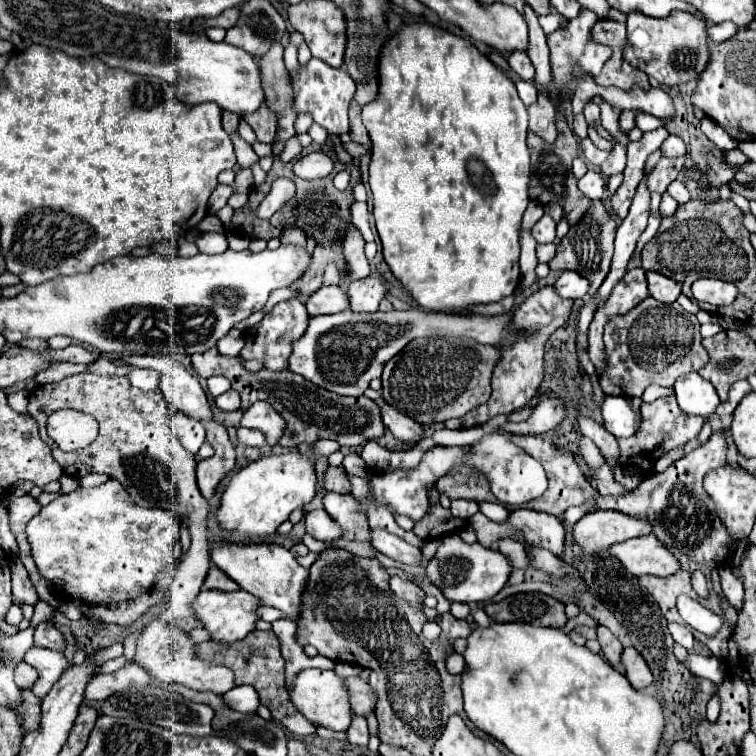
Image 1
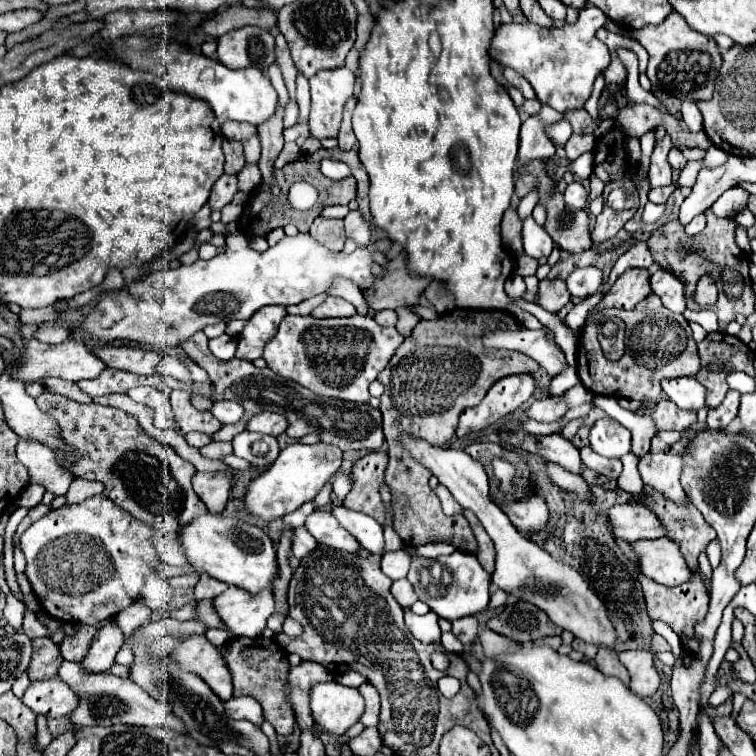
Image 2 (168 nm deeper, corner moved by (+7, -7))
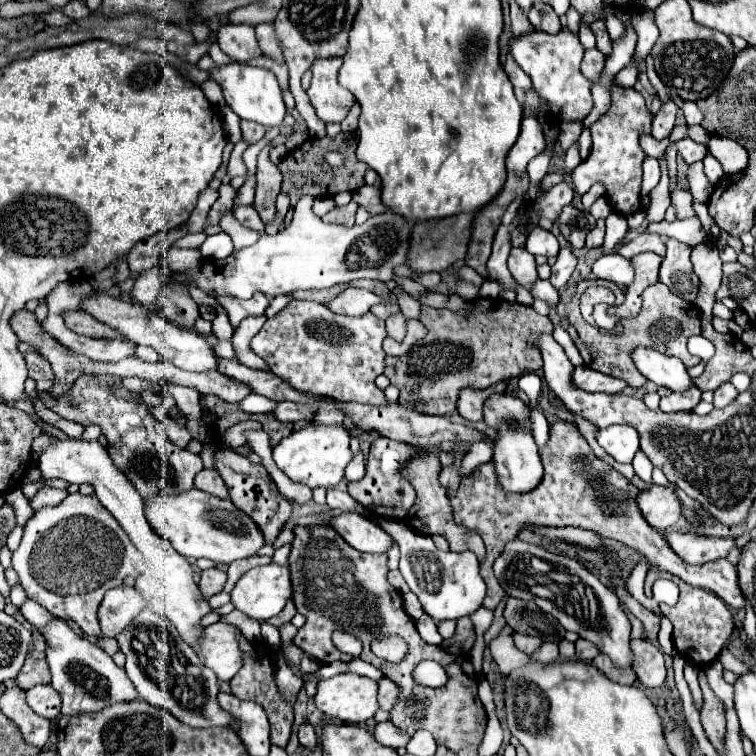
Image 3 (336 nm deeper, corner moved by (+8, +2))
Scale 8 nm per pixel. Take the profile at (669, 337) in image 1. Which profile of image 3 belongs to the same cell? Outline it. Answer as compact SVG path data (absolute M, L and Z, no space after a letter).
M584 280L578 284L576 288L576 294L572 296L570 302L560 302L556 306L556 312L560 316L560 322L562 322L562 328L570 334L570 338L574 340L580 356L584 358L584 366L592 368L592 370L598 370L606 376L612 376L612 378L620 378L624 380L630 388L642 388L646 384L646 378L636 370L634 366L634 360L632 360L632 354L636 348L654 348L658 352L664 352L668 356L676 356L680 358L688 368L690 366L696 366L700 364L700 358L698 356L692 356L686 348L686 340L692 336L692 334L700 334L700 310L692 304L692 302L684 302L680 300L676 294L672 294L662 282L656 282L654 286L648 286L642 294L642 308L640 308L640 314L630 318L630 320L624 320L622 326L624 326L624 332L620 336L606 336L602 334L598 328L590 326L582 314L580 314L580 308L578 308L578 300L582 296L582 292L588 288L588 286L608 286L614 294L620 294L620 300L622 300L622 292L618 288L614 288L610 282L604 282L604 280Z

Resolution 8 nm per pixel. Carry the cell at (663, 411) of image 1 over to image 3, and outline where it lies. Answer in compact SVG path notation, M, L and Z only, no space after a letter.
M696 386L690 388L690 392L672 392L670 396L664 396L660 400L660 410L662 412L692 412L694 406L700 402L700 390Z

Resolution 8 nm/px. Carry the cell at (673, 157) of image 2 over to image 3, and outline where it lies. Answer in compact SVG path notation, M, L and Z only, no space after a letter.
M682 138L682 140L678 140L674 146L676 146L678 154L684 158L686 164L692 164L692 162L702 160L702 158L706 156L706 152L708 152L704 144L698 144L698 142L690 140L690 138Z

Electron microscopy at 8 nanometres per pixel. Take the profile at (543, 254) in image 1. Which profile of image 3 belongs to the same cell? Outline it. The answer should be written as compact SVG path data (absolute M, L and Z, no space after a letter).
M512 248L508 258L508 270L524 286L530 286L538 278L534 256L526 252L526 248Z

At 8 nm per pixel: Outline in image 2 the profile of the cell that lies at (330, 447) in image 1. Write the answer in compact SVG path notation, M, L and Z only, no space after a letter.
M327 443L287 445L279 453L277 461L269 469L265 469L257 479L251 481L249 491L245 495L245 509L265 521L271 521L275 517L283 517L295 511L303 503L311 501L323 489L323 485L329 483L329 479L339 471L341 461L343 461L341 455L343 455L341 449L337 449L335 445L327 445Z

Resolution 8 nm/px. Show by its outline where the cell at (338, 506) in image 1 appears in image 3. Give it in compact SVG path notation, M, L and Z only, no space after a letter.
M362 452L358 456L354 456L354 460L346 466L346 474L344 478L346 480L360 480L364 476L364 456Z

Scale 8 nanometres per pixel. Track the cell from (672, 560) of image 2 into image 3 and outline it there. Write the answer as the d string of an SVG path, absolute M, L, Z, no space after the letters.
M678 530L664 532L664 538L686 564L706 564L718 558L726 558L730 548L736 546L734 538L712 538Z

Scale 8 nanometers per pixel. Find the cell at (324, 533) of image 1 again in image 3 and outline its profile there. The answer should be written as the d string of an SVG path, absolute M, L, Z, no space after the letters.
M338 514L330 520L330 526L356 550L360 552L386 552L392 544L390 534L386 534L374 520L356 514Z

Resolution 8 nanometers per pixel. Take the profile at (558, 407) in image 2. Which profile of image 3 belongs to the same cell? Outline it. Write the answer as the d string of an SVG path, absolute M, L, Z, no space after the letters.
M576 366L574 368L574 376L572 376L572 384L586 392L606 392L606 394L618 394L626 388L624 380L606 376L602 372L596 372L592 368L586 366Z

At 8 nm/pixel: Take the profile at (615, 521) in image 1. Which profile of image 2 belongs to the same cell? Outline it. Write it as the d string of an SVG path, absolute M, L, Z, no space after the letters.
M623 503L613 505L607 511L607 517L613 525L615 537L627 539L627 541L639 541L639 539L659 539L665 535L665 527L661 521L657 521L657 515L641 505L641 503Z

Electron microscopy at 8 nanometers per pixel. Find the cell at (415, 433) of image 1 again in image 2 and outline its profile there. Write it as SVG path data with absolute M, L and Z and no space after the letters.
M401 435L401 445L411 451L411 455L421 461L437 479L443 483L451 495L461 503L461 507L471 509L489 537L495 543L497 549L497 561L495 561L495 571L491 575L491 581L503 589L505 593L529 601L537 605L541 611L547 613L547 617L561 629L571 631L577 639L593 645L603 645L609 647L609 651L615 649L617 633L615 627L607 615L607 605L593 593L593 589L587 585L587 581L569 565L553 559L545 549L541 549L535 541L525 539L519 535L519 531L511 525L509 517L491 503L489 499L489 481L483 465L469 457L463 449L439 449L431 447L429 443Z

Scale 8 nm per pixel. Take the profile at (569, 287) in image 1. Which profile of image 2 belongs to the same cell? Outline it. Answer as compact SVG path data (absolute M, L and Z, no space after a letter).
M583 267L583 269L575 269L567 277L567 287L573 297L585 299L599 291L599 287L603 285L603 279L605 275L599 267Z

